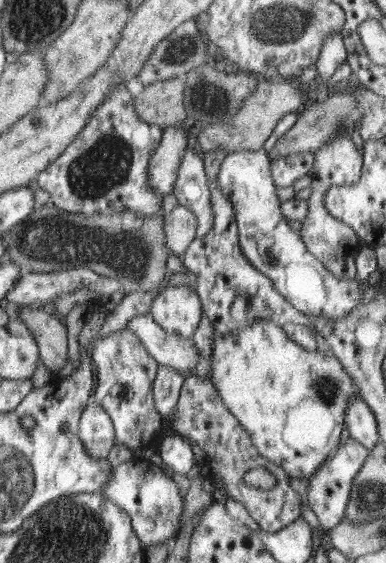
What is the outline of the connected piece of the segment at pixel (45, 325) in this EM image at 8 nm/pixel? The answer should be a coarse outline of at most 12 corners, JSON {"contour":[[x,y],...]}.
{"contour":[[20,307],[39,357],[57,374],[67,365],[67,328],[53,314]]}

